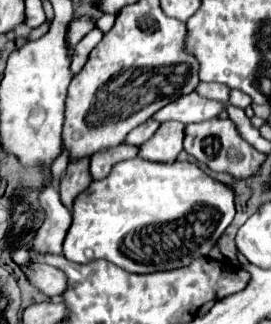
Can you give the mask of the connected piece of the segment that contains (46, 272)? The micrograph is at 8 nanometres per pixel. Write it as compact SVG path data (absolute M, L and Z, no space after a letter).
M32 263L32 265L20 265L20 269L24 271L26 279L48 297L60 295L66 289L66 275L56 267Z

